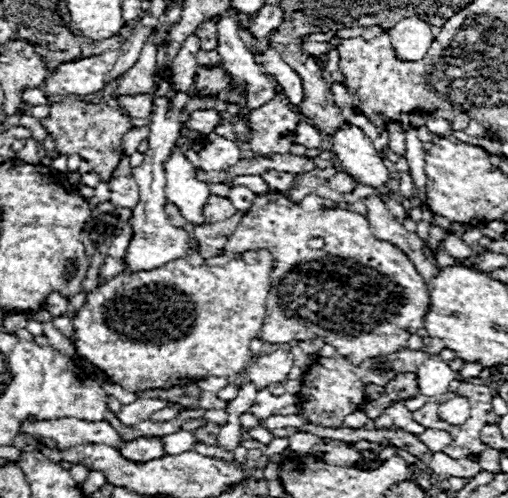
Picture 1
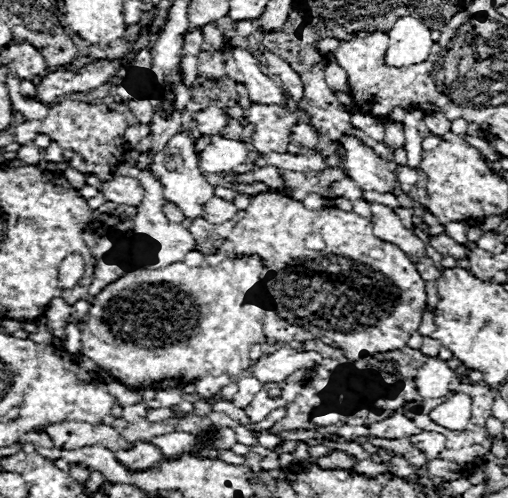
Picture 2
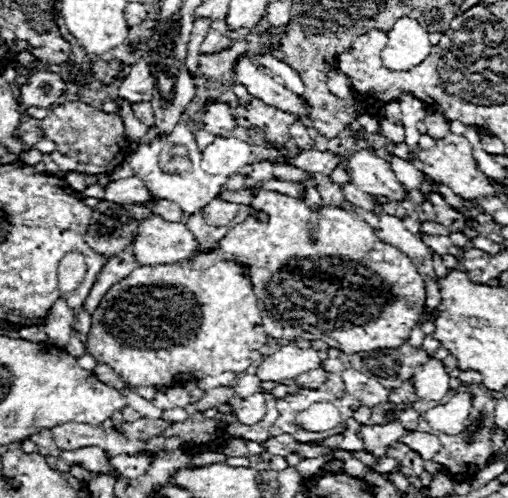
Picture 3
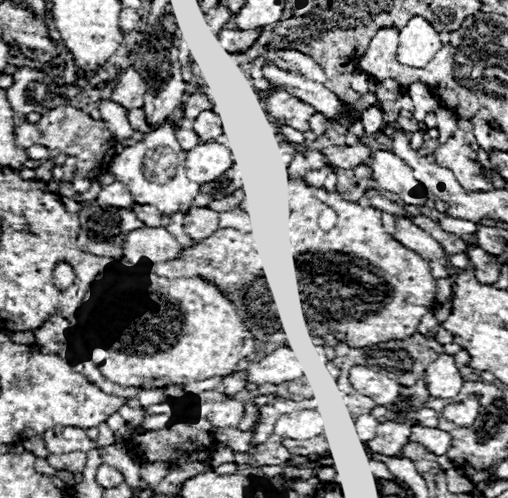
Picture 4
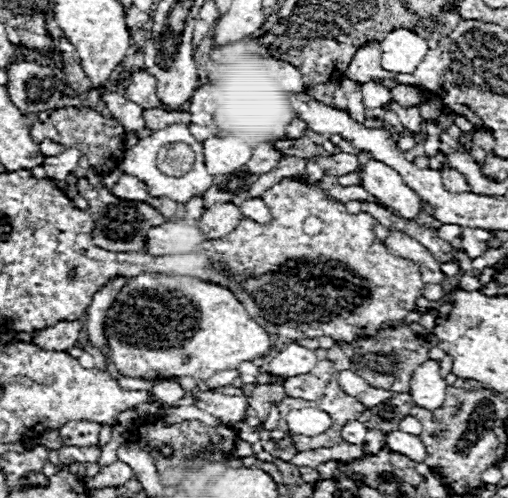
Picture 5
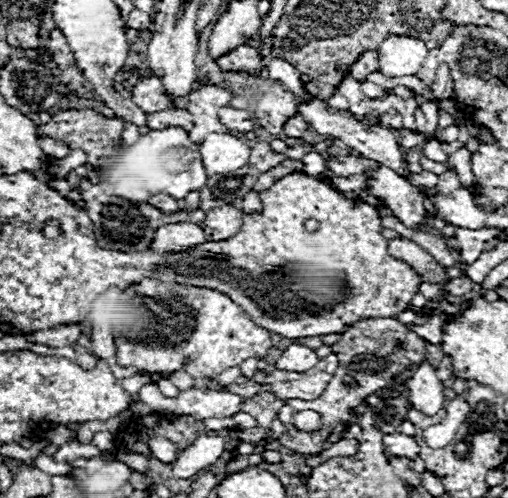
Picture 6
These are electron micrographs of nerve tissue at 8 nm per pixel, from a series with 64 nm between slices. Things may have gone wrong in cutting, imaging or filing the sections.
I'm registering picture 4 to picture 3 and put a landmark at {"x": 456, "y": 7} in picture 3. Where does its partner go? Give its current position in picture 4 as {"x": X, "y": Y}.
{"x": 466, "y": 3}

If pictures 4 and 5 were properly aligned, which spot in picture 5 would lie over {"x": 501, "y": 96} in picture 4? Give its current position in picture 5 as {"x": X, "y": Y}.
{"x": 491, "y": 100}

